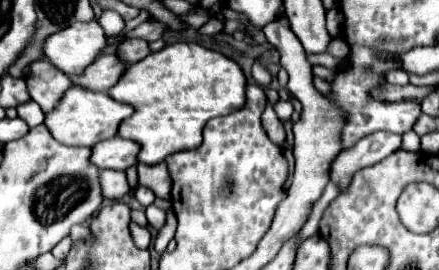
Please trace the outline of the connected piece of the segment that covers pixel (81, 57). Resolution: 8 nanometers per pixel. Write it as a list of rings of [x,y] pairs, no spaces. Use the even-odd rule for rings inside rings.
[[[91,20],[71,24],[69,28],[47,36],[43,42],[43,56],[61,72],[69,74],[91,64],[103,48],[105,32],[97,20]]]

